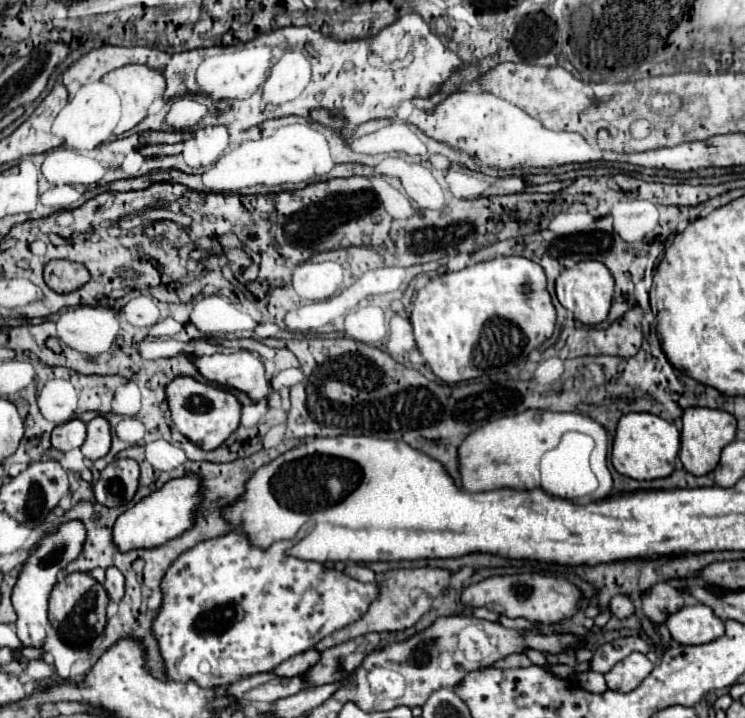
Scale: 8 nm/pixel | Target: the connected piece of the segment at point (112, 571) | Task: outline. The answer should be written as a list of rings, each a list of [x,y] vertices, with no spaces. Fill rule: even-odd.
[[[110,566],[106,568],[106,580],[104,580],[104,588],[108,592],[108,596],[114,600],[114,602],[120,602],[122,596],[124,596],[124,576],[118,568]]]

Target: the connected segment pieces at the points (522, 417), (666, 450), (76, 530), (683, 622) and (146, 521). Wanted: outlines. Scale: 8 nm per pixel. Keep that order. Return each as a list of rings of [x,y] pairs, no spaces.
[[[526,410],[522,414],[498,418],[494,422],[488,422],[486,426],[472,432],[458,450],[460,458],[460,470],[462,470],[462,484],[470,492],[486,492],[486,490],[498,490],[498,488],[538,488],[540,476],[540,456],[554,448],[564,432],[584,432],[596,440],[596,448],[592,452],[592,470],[600,482],[598,490],[590,494],[590,500],[602,500],[610,496],[612,490],[612,476],[606,466],[606,454],[608,454],[608,436],[606,430],[594,422],[592,418],[584,414],[574,412],[550,412],[550,410]]]
[[[630,412],[624,414],[618,422],[610,460],[614,468],[624,476],[630,476],[634,480],[654,480],[654,478],[666,478],[674,472],[678,452],[680,452],[680,432],[672,422],[646,412],[638,414]]]
[[[70,520],[60,526],[60,530],[52,536],[46,536],[40,546],[30,554],[30,558],[24,562],[22,574],[18,576],[18,582],[12,592],[12,604],[18,614],[16,630],[22,646],[32,646],[32,648],[42,648],[46,640],[46,626],[48,626],[48,596],[56,584],[56,576],[62,568],[72,562],[84,544],[86,530],[80,520]]]
[[[706,604],[684,606],[666,622],[672,638],[680,644],[706,644],[724,634],[724,620]]]
[[[182,476],[164,484],[164,488],[152,492],[140,500],[134,508],[126,510],[114,524],[114,544],[128,552],[130,548],[154,548],[160,546],[184,530],[190,528],[200,504],[200,480],[196,476]]]

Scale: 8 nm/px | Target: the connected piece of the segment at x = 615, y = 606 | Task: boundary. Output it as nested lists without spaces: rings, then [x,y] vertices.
[[[620,594],[620,596],[614,596],[612,600],[610,600],[610,612],[616,616],[616,618],[628,618],[628,616],[632,616],[634,614],[634,604],[632,604],[632,600],[628,598],[628,596],[624,596],[624,594]]]

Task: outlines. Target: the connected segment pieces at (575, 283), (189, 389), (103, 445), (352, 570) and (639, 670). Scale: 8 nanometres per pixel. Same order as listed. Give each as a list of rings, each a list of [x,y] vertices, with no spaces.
[[[586,260],[578,262],[574,268],[564,270],[558,280],[556,280],[556,294],[560,304],[574,314],[576,320],[582,324],[600,324],[606,320],[612,304],[612,294],[614,294],[614,278],[610,270],[596,260]]]
[[[174,378],[166,386],[166,400],[174,426],[202,450],[216,450],[240,426],[240,402],[230,390],[204,384],[194,378]]]
[[[96,416],[88,422],[88,436],[82,444],[82,454],[88,460],[98,460],[110,450],[110,424],[104,416]]]
[[[346,564],[344,574],[354,578],[354,580],[358,580],[358,582],[374,582],[376,580],[374,572],[364,564]]]
[[[632,652],[628,658],[618,662],[604,678],[606,678],[610,690],[632,692],[654,670],[654,666],[656,664],[650,662],[646,658],[646,654]]]

